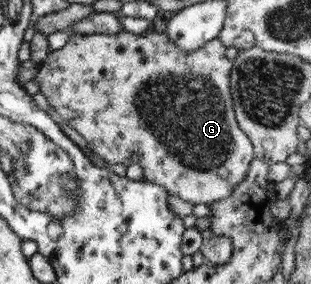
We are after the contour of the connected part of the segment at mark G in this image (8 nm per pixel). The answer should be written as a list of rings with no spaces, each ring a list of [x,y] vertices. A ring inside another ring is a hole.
[[[124,31],[113,34],[90,33],[90,35],[80,35],[73,33],[66,44],[58,50],[52,50],[44,61],[38,63],[37,72],[33,80],[38,83],[38,93],[42,93],[59,115],[60,121],[66,123],[82,136],[89,149],[98,155],[110,167],[115,163],[120,163],[128,167],[130,163],[136,162],[142,169],[142,178],[150,183],[155,183],[163,187],[169,195],[175,195],[186,201],[186,203],[206,203],[214,204],[218,200],[230,195],[232,188],[244,179],[247,167],[251,159],[255,157],[253,145],[246,137],[246,134],[237,126],[235,113],[232,107],[232,98],[229,90],[229,71],[232,62],[224,56],[225,46],[217,39],[212,39],[208,43],[200,46],[197,50],[183,52],[176,46],[168,43],[168,37],[163,32],[148,31],[142,34],[132,34]]]

